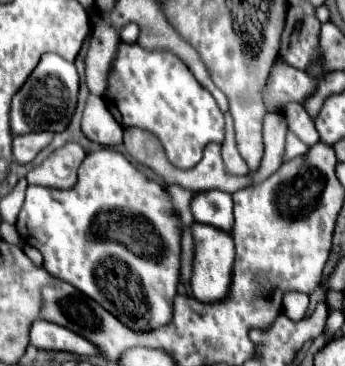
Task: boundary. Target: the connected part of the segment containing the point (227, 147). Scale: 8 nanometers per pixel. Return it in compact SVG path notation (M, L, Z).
M230 112L224 114L226 116L226 138L222 142L224 146L224 166L228 174L236 174L236 176L246 176L250 172L250 168L246 166L246 162L242 162L238 148L236 148L236 140L234 140L234 124L232 124L232 116Z

